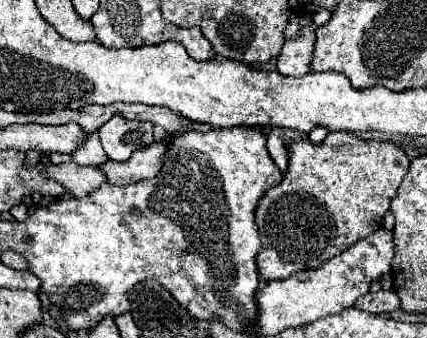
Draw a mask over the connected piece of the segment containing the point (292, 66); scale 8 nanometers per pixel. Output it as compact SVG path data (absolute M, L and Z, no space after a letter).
M302 18L302 34L296 40L288 40L278 56L278 72L284 76L304 76L310 72L310 58L314 52L314 24L310 18Z

